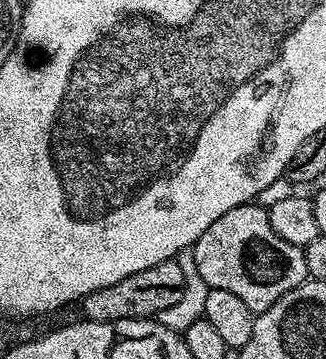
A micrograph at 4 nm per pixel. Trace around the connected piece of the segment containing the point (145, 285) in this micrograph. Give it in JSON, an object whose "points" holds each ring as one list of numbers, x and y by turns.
{"points":[[165,260,156,266,148,266,148,270,136,270,136,274,128,274,128,278,120,278,120,282,104,286,104,290,92,290,92,294,82,297,80,301,81,315,96,322,156,318,162,310,181,300,184,286,183,271,176,260]]}

